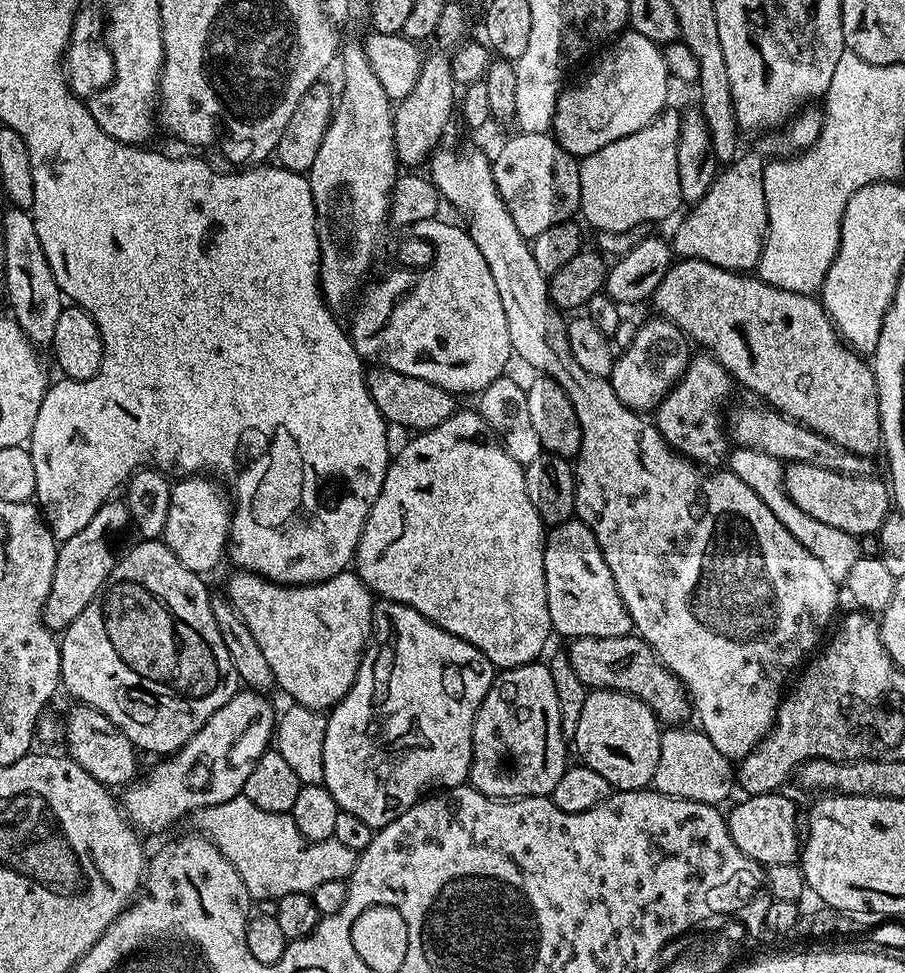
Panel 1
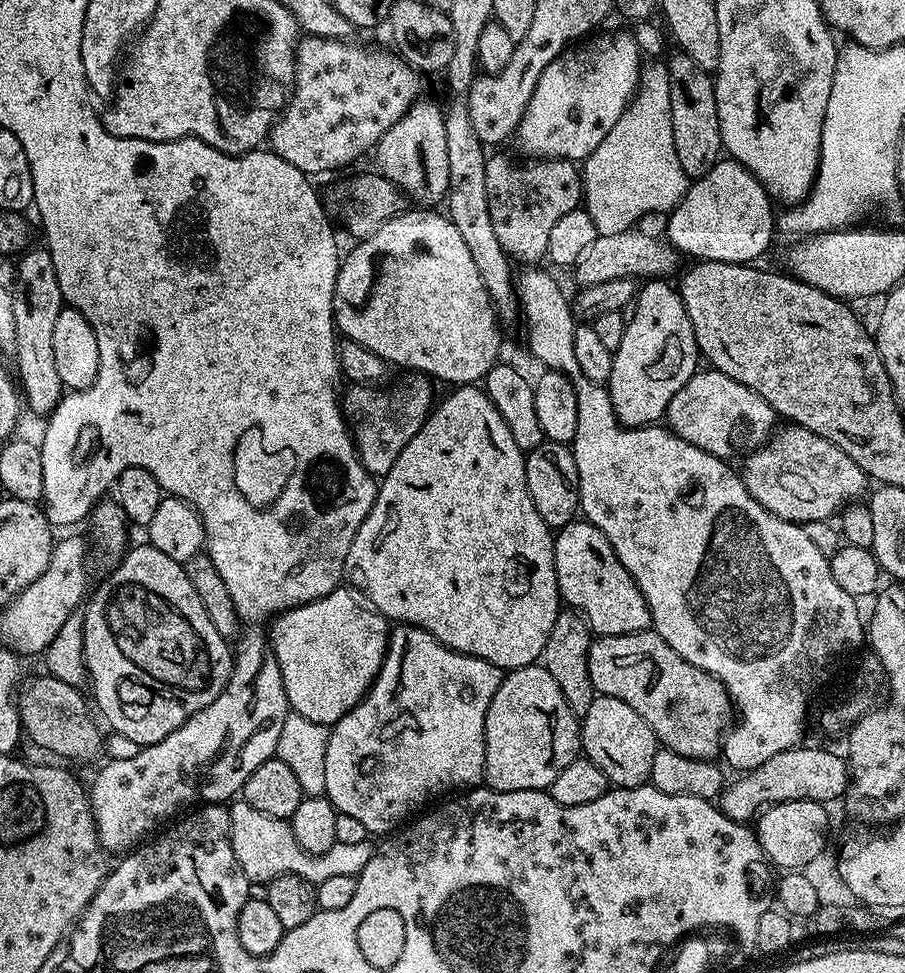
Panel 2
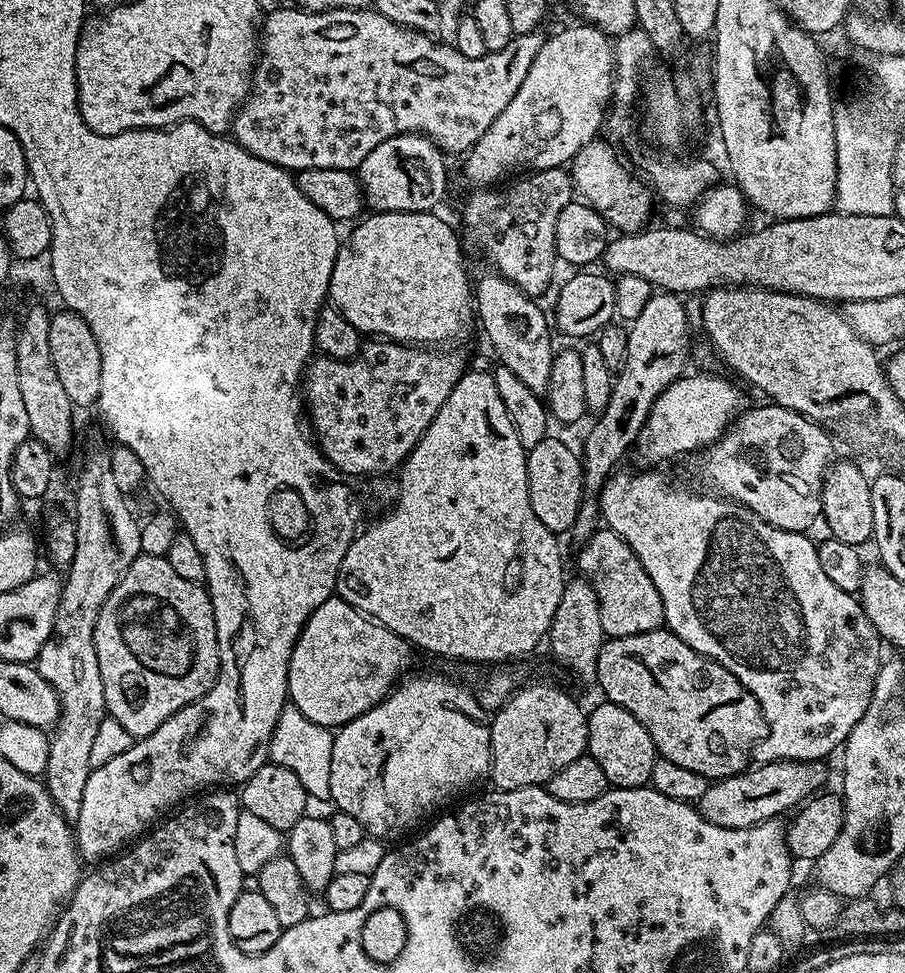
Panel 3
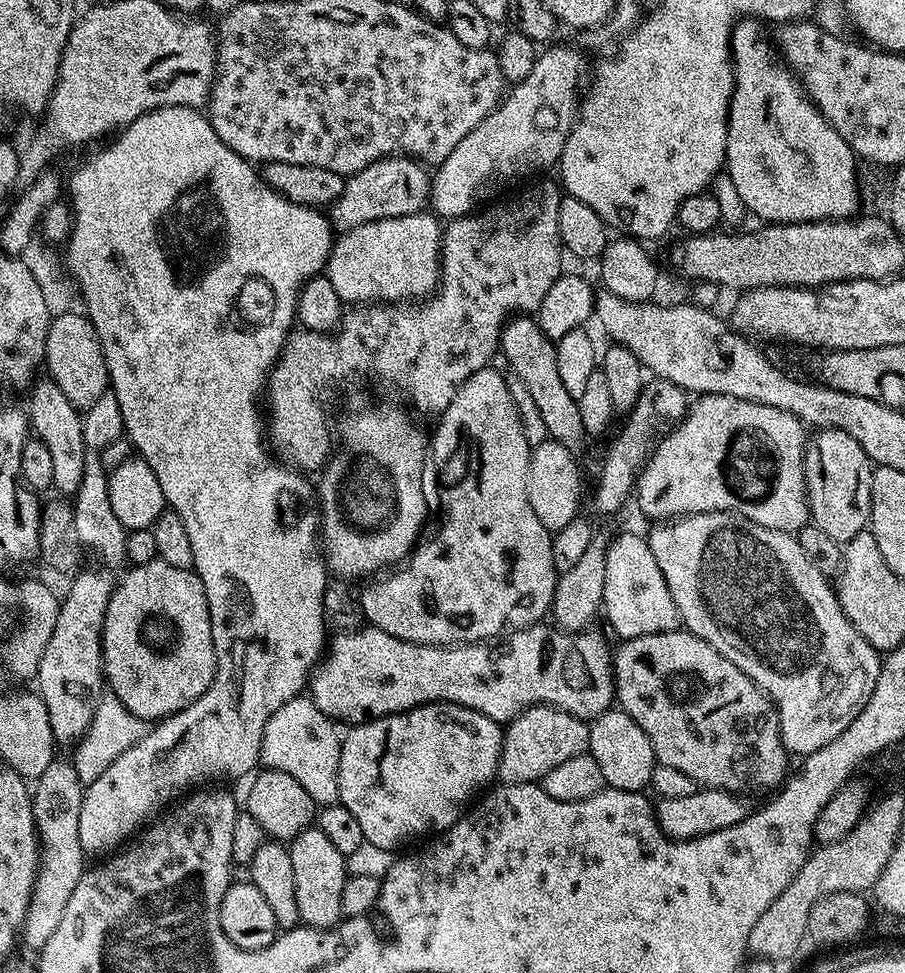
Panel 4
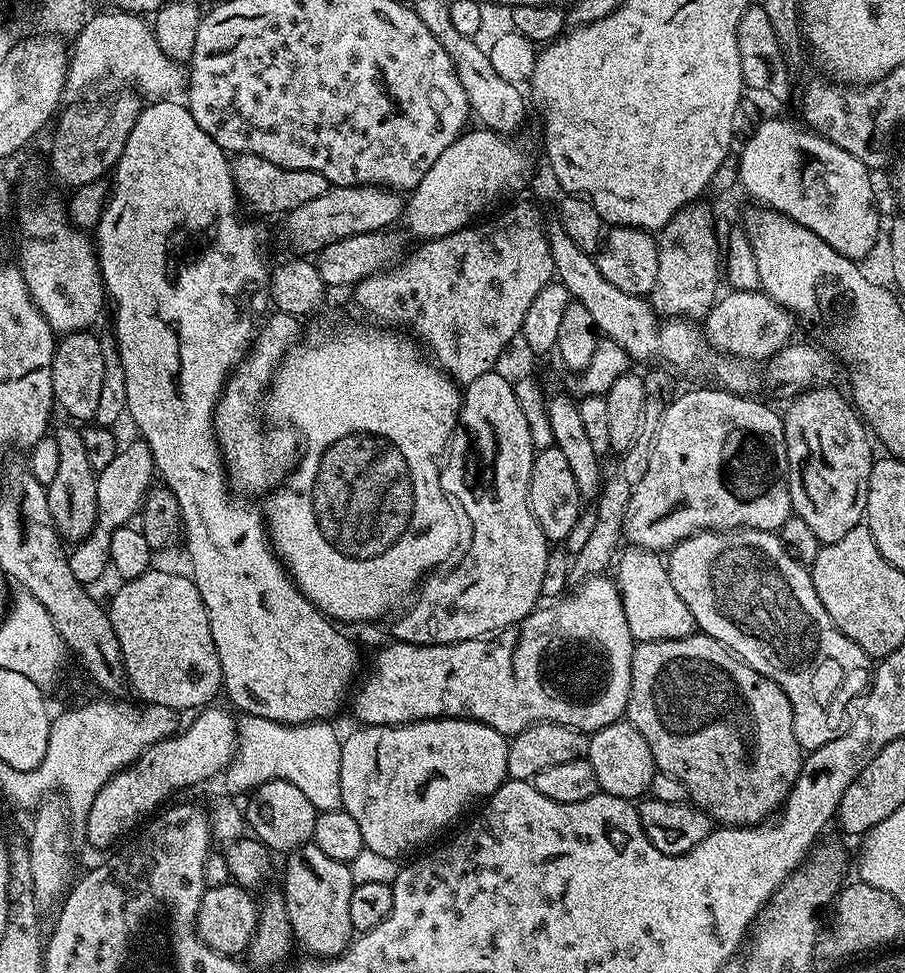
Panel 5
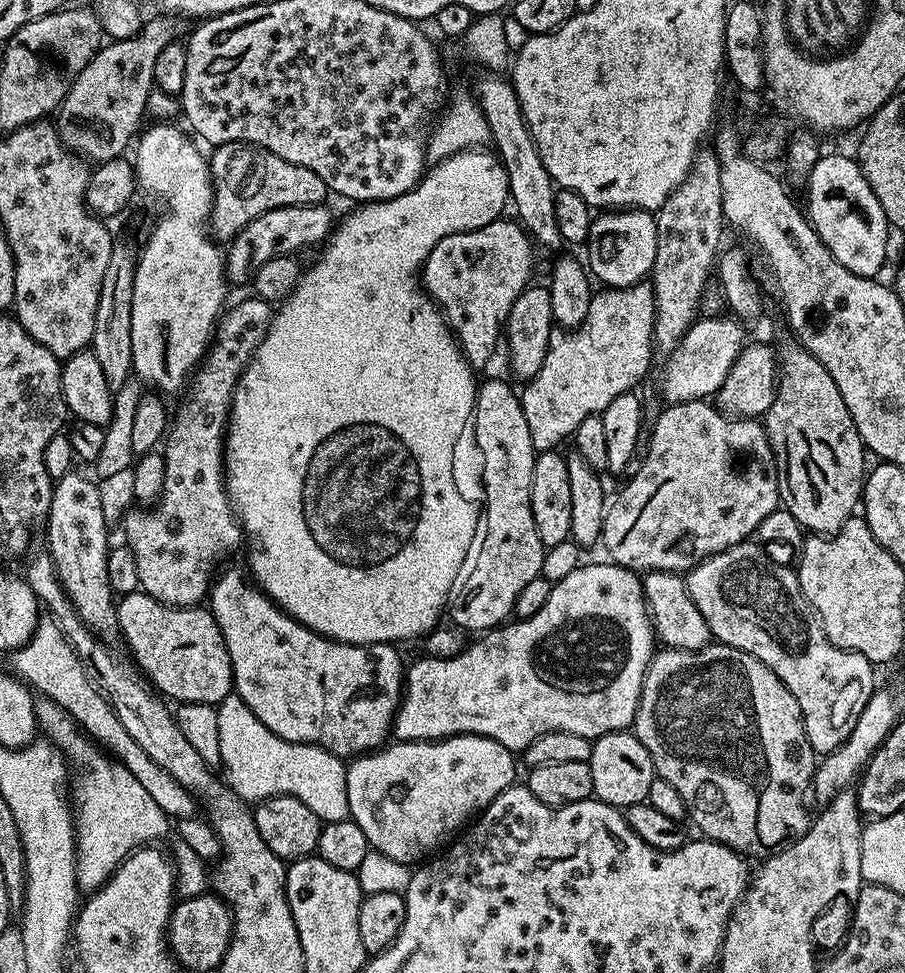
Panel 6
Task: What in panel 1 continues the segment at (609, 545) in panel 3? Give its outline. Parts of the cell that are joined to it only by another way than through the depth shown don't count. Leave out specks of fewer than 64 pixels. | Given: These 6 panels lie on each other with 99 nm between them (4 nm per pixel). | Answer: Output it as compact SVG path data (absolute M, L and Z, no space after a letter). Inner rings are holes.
M578 518L555 525L544 542L546 570L546 602L550 606L550 622L558 637L589 636L618 638L633 631L632 619L614 584L614 574L602 558L602 550L594 534Z

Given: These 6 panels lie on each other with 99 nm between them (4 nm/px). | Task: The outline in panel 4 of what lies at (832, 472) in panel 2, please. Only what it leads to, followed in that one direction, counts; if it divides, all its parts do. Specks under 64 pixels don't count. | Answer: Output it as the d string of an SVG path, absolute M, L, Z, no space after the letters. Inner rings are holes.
M714 394L713 396L701 395L699 398L691 401L690 407L687 409L687 412L684 413L683 419L671 430L665 431L663 435L660 436L652 456L649 457L648 463L644 465L643 471L639 475L638 487L634 492L634 500L637 500L637 502L640 503L641 510L652 519L652 522L664 522L669 518L679 518L694 512L735 512L736 515L744 516L748 520L758 522L758 526L766 526L770 530L782 530L783 532L790 532L793 534L799 533L800 529L808 524L810 520L808 514L808 491L806 490L806 478L804 477L804 449L806 447L806 436L804 440L804 432L806 433L805 425L800 423L799 418L791 416L786 410L778 410L774 406L762 406L758 402L750 402L749 400L743 400L742 398L730 398L729 396L723 396L722 394Z

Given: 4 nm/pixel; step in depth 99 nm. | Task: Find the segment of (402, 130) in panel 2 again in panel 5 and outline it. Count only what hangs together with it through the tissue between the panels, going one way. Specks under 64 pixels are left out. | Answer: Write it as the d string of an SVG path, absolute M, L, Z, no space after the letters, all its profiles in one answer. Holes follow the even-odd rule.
M375 184L354 186L329 186L318 198L302 202L302 206L291 208L283 217L284 240L296 254L315 254L330 242L388 230L396 219L406 212L406 200L399 191ZM401 196L401 197L400 197ZM309 252L309 253L308 253Z

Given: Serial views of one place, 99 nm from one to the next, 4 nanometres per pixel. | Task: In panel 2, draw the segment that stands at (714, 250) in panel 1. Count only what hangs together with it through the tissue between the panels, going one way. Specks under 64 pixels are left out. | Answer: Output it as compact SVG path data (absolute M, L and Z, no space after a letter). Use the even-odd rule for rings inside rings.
M722 158L702 178L691 181L686 194L668 213L666 239L681 257L693 256L693 261L730 262L731 264L752 264L772 244L772 235L777 235L778 220L772 217L774 201L767 190L737 160Z

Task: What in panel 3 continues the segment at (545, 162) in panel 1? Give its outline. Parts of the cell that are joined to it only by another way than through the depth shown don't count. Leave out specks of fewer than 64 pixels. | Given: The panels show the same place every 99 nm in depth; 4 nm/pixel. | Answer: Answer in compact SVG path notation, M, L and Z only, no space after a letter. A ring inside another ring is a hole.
M547 168L503 186L484 186L473 192L476 193L464 208L464 224L473 242L492 263L489 265L524 292L542 291L558 265L554 229L558 226L558 214L574 200L571 175L564 168Z

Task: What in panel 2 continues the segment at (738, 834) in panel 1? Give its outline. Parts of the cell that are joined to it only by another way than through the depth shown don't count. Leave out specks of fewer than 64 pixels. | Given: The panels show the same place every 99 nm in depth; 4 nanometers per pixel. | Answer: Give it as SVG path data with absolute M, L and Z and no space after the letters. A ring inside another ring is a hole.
M809 800L771 804L754 820L754 831L764 855L777 869L803 870L808 862L826 850L828 810L825 805Z

